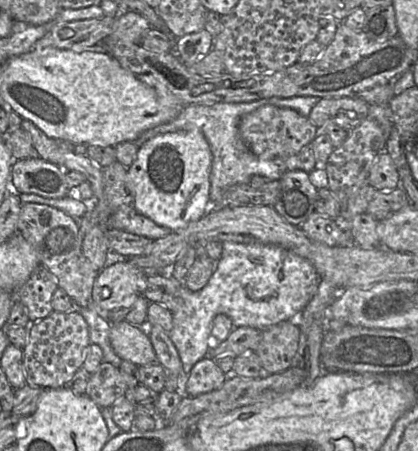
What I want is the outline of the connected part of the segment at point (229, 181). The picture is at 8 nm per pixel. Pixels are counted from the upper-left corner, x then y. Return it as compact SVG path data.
M296 96L290 98L270 97L243 103L211 104L193 103L183 107L179 115L168 123L161 124L144 132L134 143L140 147L147 140L163 133L179 130L199 129L209 143L212 153L210 173L210 201L220 202L225 191L236 184L249 184L253 176L259 175L269 180L280 180L281 176L292 170L302 170L302 162L298 155L287 158L261 159L244 143L239 133L241 118L264 105L290 108L304 117L308 117L312 108L320 98L314 96Z

